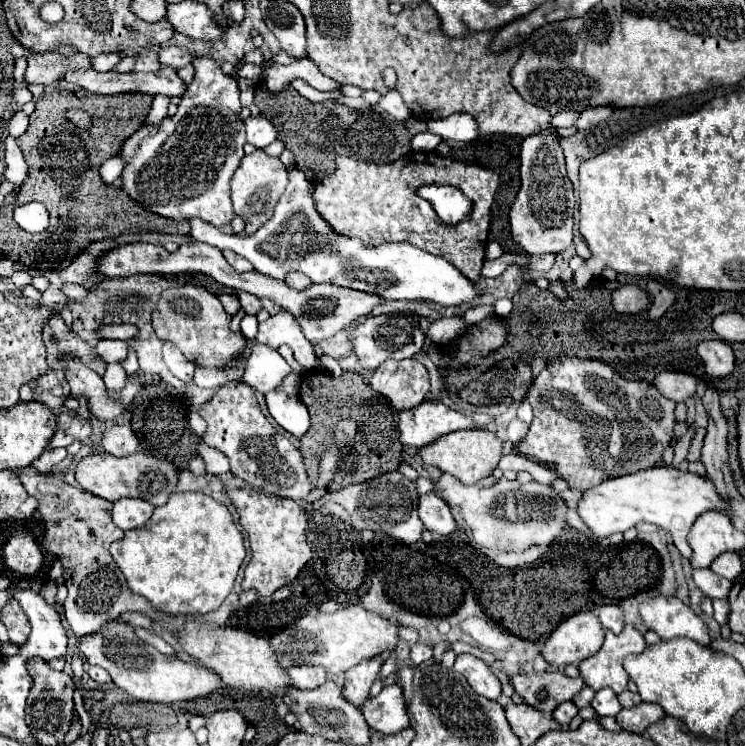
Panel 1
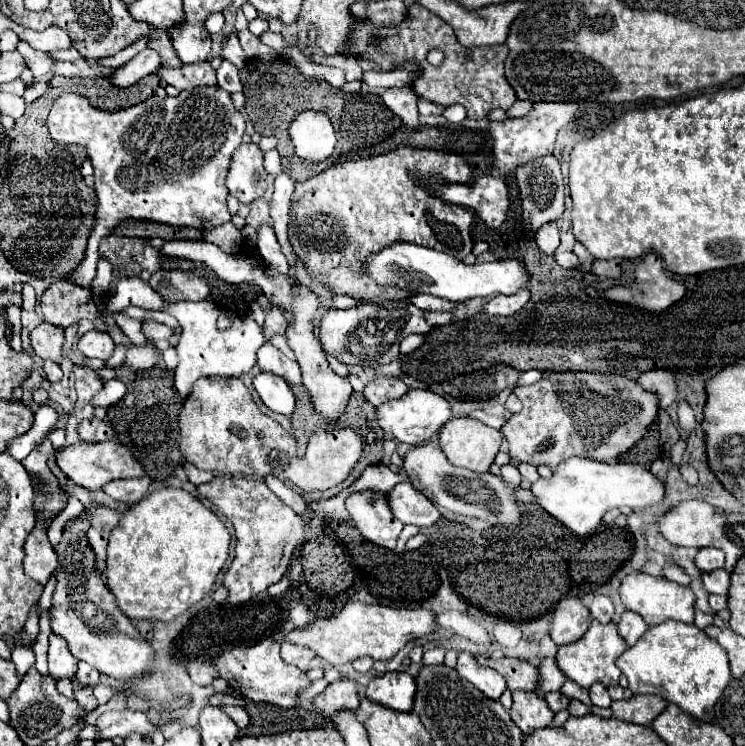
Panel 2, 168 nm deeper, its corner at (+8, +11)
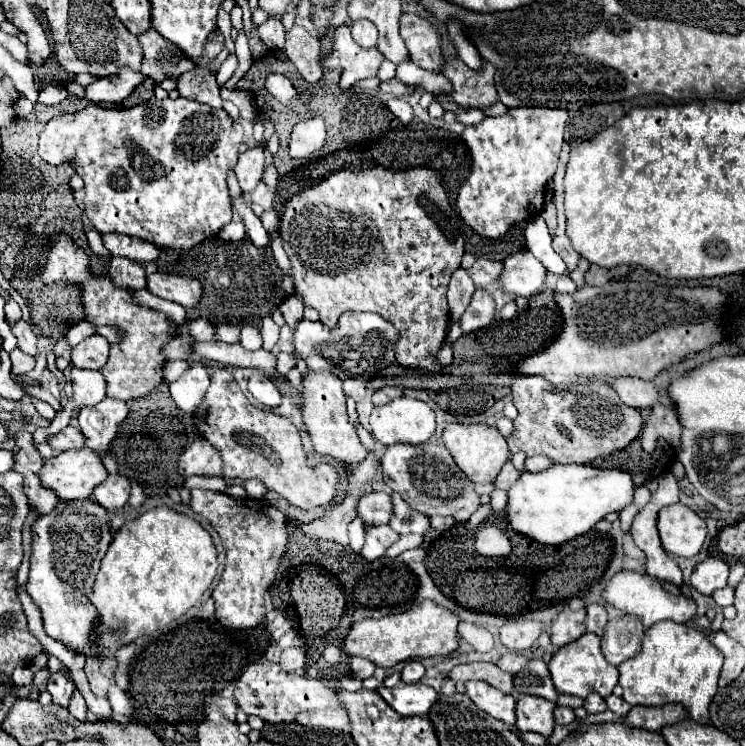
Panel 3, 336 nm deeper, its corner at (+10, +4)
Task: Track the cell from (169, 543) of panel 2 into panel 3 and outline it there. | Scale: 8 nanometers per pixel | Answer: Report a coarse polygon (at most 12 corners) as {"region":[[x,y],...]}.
{"region":[[166,505],[114,535],[94,581],[100,649],[200,603],[212,535]]}

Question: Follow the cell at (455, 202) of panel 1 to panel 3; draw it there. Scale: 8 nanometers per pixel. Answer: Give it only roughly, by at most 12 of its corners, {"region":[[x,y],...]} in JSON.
{"region":[[566,109],[464,129],[456,207],[484,239],[540,215]]}

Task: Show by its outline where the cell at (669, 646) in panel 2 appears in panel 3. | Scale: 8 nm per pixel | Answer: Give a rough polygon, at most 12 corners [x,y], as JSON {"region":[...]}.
{"region":[[696,627],[646,629],[618,667],[630,705],[680,703],[706,723],[720,651]]}

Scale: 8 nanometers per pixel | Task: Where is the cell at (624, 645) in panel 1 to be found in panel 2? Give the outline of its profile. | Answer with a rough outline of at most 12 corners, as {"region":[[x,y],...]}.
{"region":[[614,622],[558,648],[556,664],[582,688],[618,684],[626,650]]}

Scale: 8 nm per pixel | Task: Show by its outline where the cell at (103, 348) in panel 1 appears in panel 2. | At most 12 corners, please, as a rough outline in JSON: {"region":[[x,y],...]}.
{"region":[[90,330],[78,340],[86,358],[108,360],[114,340],[104,330]]}

